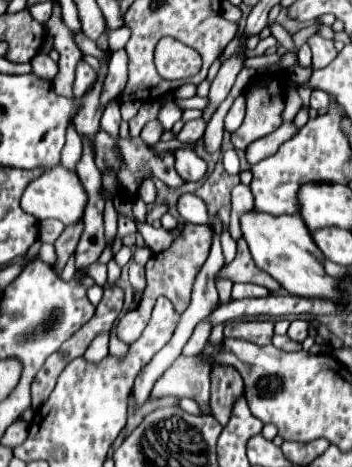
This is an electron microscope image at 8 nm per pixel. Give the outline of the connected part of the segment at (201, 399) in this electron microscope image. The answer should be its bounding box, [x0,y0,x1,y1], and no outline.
[151,355,211,413]

